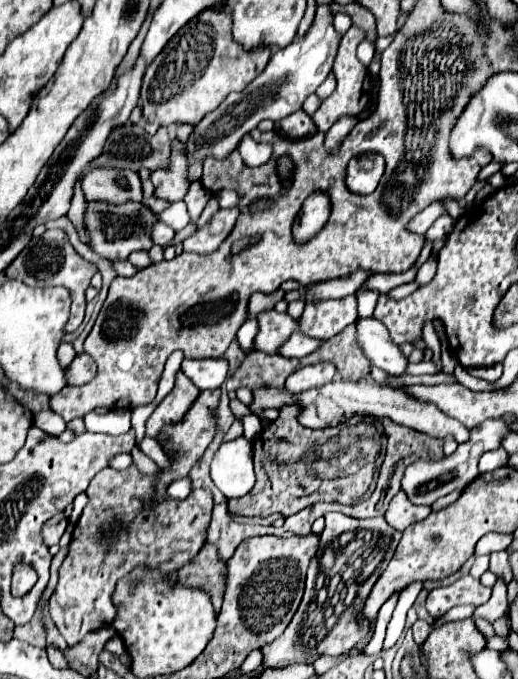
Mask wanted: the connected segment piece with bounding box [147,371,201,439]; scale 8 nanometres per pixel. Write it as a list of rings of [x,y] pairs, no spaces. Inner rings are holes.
[[[179,371],[175,377],[175,387],[147,419],[147,437],[157,439],[165,427],[181,423],[187,411],[193,407],[199,393],[201,389],[197,389],[197,385],[193,385],[193,381],[189,381],[189,377],[183,371]]]

